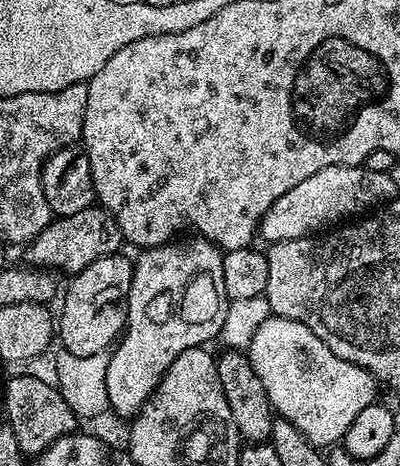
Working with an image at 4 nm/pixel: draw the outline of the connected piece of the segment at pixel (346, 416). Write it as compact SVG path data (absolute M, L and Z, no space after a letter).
M272 315L262 321L246 354L254 365L254 373L258 373L258 378L262 380L262 389L266 389L266 397L272 403L273 412L279 418L294 424L314 446L321 449L339 444L346 429L350 429L350 424L354 422L354 417L358 417L358 413L362 413L362 409L366 409L371 403L377 402L378 381L369 371L335 355L309 327L293 319Z

